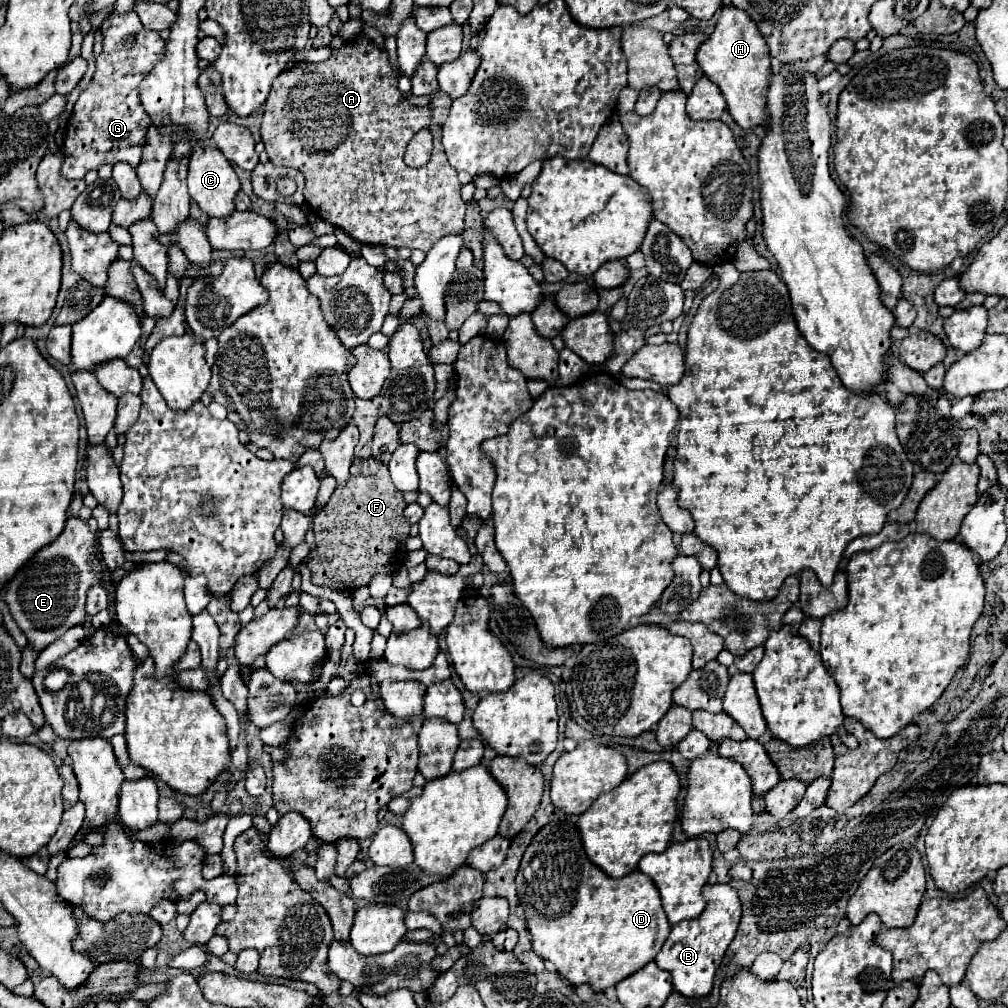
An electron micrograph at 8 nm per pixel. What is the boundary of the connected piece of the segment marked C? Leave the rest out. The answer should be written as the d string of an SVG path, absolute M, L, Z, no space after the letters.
M203 141L203 143L195 143L193 145L191 157L189 157L187 185L189 185L191 199L195 199L199 209L203 213L207 213L209 217L217 217L217 219L225 221L235 211L235 197L241 191L239 177L233 171L231 163L225 159L225 155L217 147L213 147L211 141Z

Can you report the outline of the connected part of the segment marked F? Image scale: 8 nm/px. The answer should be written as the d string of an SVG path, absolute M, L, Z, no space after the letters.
M355 459L349 481L337 487L329 503L313 517L317 557L311 563L311 581L319 587L351 595L355 589L369 585L381 569L395 573L391 561L407 557L405 541L409 537L409 523L403 519L405 505L383 463L377 459Z

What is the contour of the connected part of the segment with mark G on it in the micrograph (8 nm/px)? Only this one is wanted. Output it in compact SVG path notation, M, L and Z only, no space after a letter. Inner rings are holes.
M135 11L115 15L101 25L103 53L97 57L97 69L91 83L79 95L75 109L67 121L65 141L61 145L65 157L61 165L61 175L65 179L83 179L87 171L97 171L105 163L125 161L133 169L141 163L141 153L147 145L147 127L151 119L143 111L137 95L139 79L155 67L157 61L165 57L165 41L157 31L145 29ZM135 35L137 43L133 49L125 49L123 39Z

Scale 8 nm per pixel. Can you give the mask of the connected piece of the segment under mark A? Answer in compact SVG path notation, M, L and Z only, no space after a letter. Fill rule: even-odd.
M367 35L335 49L323 63L301 61L275 79L265 101L261 139L273 165L295 167L303 173L305 201L317 217L341 227L359 243L409 247L427 253L443 235L461 235L465 203L459 195L457 171L447 163L441 145L441 127L431 123L429 107L409 105L397 87L399 77L401 71L389 65L387 51L373 45ZM423 127L429 127L433 135L431 159L421 167L407 167L403 163L405 147Z

